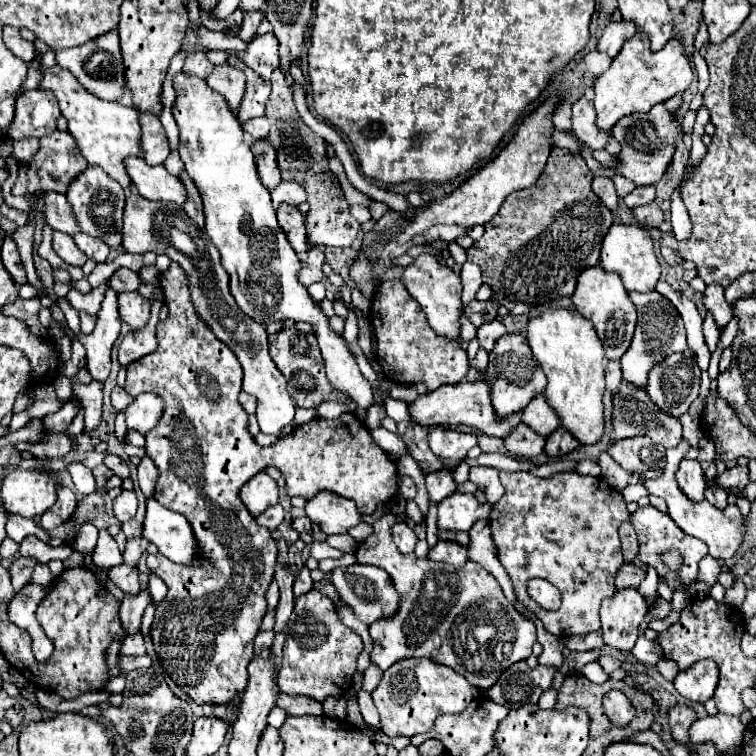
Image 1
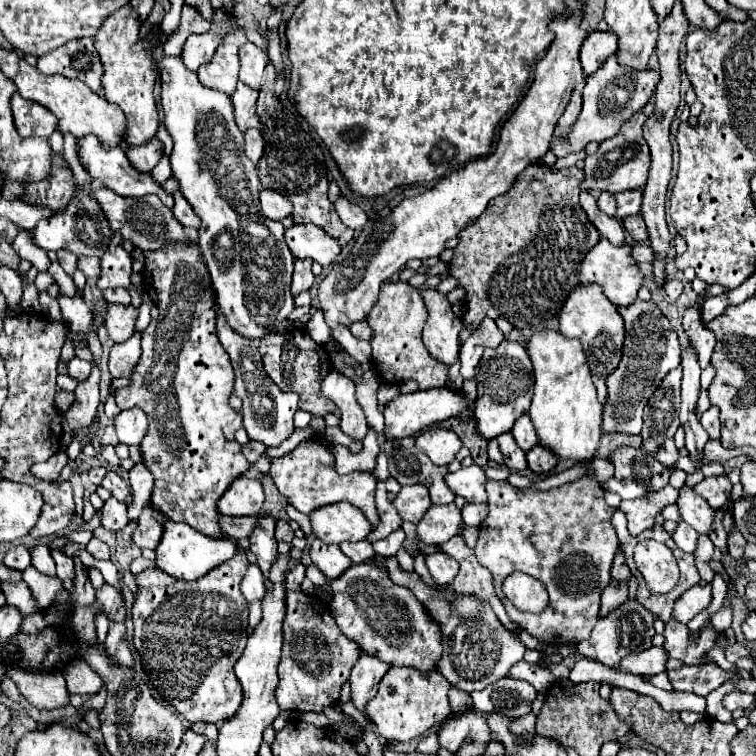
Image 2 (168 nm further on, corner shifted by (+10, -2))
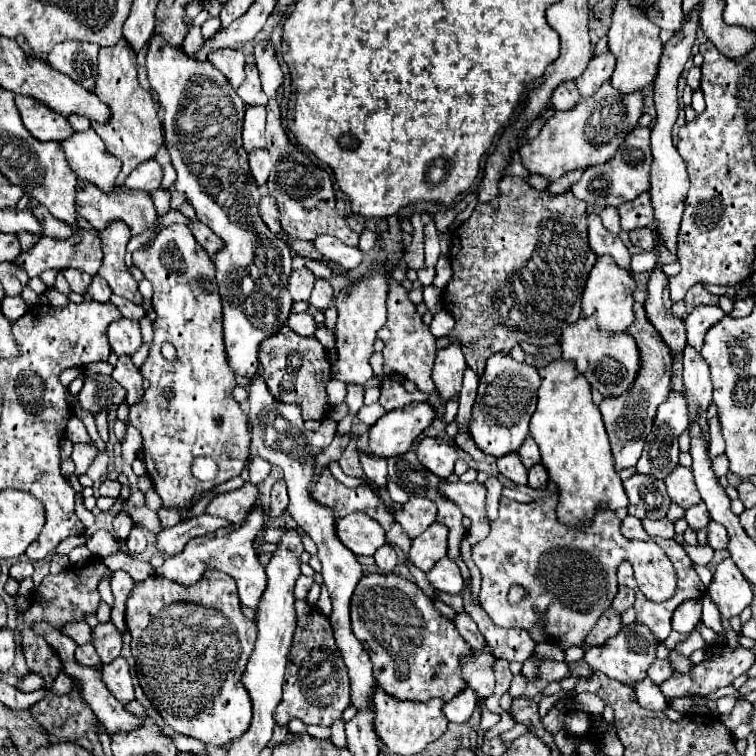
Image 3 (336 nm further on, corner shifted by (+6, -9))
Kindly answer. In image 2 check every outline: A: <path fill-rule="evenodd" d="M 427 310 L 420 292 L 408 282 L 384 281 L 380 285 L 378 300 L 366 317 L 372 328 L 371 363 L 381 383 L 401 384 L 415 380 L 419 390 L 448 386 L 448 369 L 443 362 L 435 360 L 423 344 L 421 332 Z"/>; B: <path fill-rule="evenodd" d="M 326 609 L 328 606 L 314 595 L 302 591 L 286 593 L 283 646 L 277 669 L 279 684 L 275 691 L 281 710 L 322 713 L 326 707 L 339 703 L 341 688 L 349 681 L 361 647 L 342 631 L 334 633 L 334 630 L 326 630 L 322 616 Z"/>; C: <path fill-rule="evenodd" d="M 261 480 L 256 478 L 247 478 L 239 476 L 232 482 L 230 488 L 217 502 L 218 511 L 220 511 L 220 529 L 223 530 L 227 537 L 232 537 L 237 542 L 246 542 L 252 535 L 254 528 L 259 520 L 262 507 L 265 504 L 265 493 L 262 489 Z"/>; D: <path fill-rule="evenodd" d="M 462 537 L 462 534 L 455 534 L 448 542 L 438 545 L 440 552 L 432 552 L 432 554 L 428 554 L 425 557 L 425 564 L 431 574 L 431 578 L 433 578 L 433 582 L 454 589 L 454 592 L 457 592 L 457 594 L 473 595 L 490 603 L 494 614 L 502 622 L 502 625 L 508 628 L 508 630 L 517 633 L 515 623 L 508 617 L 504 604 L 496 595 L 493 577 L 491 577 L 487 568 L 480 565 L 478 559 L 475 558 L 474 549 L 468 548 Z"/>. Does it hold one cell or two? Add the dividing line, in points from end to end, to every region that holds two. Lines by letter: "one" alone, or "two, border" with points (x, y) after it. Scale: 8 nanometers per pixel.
A: one
B: one
C: two, border (221, 515), (240, 516), (258, 515)
D: two, border (440, 551), (450, 555), (458, 565), (457, 573), (453, 577), (450, 587)

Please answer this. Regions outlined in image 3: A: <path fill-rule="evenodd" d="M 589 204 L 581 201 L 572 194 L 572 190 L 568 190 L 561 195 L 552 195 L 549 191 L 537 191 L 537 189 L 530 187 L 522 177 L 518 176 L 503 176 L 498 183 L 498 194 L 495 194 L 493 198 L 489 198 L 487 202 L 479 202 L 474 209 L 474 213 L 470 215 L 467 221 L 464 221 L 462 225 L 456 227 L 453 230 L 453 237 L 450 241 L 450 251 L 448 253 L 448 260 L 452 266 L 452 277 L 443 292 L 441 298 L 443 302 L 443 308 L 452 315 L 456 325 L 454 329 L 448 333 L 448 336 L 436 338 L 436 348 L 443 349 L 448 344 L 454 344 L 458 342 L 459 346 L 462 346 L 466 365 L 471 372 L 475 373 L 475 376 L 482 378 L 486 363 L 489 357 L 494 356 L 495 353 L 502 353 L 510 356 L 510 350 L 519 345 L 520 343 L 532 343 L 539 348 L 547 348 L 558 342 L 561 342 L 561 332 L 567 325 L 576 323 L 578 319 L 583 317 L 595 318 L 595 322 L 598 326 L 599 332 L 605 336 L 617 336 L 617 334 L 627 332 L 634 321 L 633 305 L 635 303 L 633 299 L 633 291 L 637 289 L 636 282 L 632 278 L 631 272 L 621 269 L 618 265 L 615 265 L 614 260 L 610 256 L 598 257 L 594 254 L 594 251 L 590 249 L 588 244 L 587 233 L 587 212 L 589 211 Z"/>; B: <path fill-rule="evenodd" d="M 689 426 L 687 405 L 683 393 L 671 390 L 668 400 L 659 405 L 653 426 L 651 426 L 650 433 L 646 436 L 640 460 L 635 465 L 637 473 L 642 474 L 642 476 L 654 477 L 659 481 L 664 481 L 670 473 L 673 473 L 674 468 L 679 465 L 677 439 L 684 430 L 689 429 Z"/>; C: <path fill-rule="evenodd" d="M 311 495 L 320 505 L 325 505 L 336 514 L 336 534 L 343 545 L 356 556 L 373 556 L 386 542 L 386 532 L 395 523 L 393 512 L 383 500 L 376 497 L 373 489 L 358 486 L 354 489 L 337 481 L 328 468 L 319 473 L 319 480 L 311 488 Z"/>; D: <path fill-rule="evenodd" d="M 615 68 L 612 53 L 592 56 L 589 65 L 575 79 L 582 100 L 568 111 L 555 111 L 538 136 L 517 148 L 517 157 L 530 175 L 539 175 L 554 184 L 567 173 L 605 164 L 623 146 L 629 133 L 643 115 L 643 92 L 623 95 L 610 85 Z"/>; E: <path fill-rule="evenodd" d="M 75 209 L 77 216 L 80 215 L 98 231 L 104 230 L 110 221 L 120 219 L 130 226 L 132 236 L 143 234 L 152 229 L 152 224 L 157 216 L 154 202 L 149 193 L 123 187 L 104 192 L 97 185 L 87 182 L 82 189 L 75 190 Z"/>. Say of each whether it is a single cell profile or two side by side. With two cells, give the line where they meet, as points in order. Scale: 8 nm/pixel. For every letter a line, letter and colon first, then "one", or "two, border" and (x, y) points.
A: two, border (599, 258), (589, 270), (583, 287), (580, 299), (581, 315)
B: one
C: two, border (337, 518), (355, 511), (362, 512), (373, 518), (386, 531)
D: two, border (608, 81), (592, 96), (582, 99)
E: one

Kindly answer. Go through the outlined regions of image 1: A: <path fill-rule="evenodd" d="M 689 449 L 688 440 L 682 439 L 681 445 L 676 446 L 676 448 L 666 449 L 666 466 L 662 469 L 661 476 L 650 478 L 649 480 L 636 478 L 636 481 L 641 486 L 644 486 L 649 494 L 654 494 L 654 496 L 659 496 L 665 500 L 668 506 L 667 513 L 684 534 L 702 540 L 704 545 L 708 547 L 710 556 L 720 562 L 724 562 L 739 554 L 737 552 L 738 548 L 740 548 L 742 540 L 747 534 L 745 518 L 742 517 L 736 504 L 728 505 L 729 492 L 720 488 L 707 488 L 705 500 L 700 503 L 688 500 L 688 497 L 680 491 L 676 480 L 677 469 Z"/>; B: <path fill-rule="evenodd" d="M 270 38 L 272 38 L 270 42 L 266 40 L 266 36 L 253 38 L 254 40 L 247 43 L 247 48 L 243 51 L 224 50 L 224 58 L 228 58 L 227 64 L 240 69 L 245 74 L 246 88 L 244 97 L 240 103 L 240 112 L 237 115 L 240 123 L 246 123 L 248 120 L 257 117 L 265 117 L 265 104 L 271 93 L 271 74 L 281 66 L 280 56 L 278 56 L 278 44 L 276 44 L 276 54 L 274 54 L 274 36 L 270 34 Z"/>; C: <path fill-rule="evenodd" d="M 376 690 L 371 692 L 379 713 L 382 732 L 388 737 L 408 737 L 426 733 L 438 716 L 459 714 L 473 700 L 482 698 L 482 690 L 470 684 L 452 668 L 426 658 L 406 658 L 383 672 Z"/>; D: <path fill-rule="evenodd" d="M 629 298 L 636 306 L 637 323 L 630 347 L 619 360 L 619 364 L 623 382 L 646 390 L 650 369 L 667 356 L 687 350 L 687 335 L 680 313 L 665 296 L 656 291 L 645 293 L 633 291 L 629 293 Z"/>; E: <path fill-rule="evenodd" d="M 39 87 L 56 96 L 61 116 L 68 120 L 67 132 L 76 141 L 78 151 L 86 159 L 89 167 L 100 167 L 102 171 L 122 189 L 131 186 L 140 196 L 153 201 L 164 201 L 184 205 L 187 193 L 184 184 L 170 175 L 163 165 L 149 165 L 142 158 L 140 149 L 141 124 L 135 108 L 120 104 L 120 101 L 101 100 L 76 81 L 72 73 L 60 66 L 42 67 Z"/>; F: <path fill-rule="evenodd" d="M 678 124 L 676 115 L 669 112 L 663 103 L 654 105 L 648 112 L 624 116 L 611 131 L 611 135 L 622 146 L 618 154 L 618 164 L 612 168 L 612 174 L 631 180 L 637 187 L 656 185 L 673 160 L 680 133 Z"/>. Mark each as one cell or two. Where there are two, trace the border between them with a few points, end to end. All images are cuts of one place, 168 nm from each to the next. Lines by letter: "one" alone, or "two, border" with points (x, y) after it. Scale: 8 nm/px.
A: two, border (705, 499), (720, 508), (728, 505)
B: two, border (227, 57), (236, 57), (262, 78), (269, 81)
C: one
D: one
E: two, border (141, 157), (129, 155), (123, 161), (124, 171), (131, 185)
F: one

